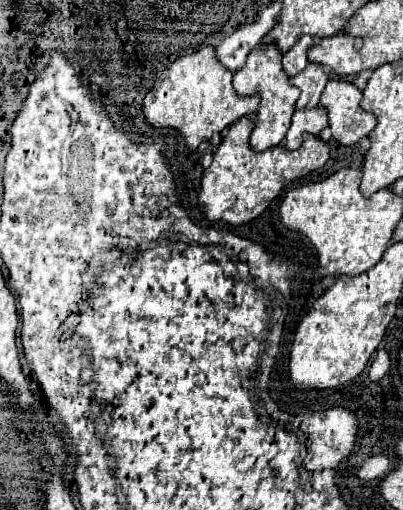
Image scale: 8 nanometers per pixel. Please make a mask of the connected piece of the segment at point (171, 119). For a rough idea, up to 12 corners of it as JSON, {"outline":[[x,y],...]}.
{"outline":[[212,45],[176,59],[144,97],[146,121],[196,149],[254,115]]}

